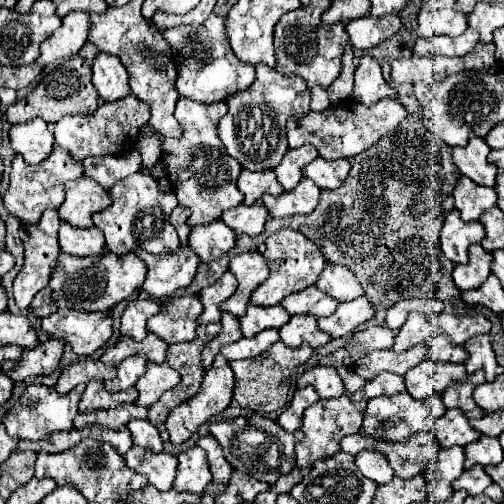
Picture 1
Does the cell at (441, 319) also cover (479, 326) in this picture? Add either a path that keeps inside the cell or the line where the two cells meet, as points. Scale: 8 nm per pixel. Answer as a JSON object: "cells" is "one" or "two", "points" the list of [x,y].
{"cells":"one","points":[[458,331],[469,322]]}

